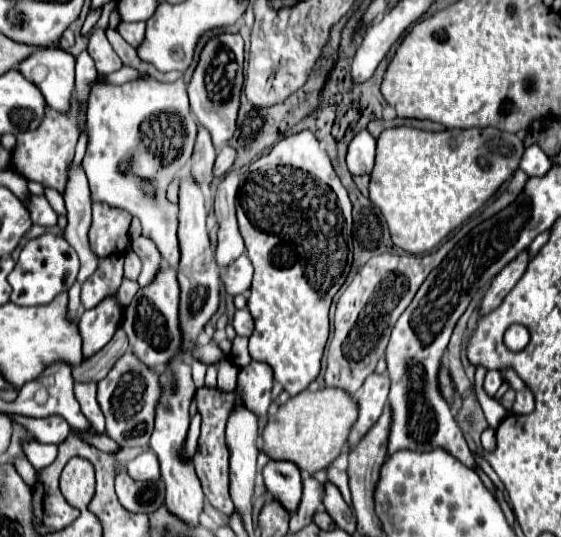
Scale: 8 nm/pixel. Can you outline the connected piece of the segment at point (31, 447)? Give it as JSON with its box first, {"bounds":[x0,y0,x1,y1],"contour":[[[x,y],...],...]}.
{"bounds":[24,440,58,470],"contour":[[[32,440],[32,442],[24,444],[24,452],[26,452],[30,464],[36,470],[44,470],[46,466],[50,466],[56,460],[58,446],[54,446],[54,444],[40,444],[40,442]]]}

